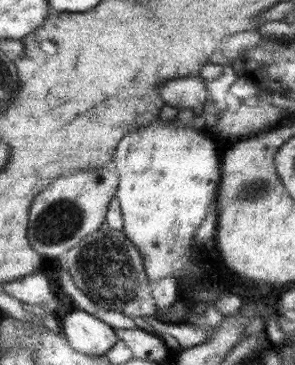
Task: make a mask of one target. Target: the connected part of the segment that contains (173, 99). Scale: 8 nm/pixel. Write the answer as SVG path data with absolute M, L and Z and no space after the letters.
M201 77L177 78L163 83L159 94L166 105L186 112L197 111L207 101L207 88Z

